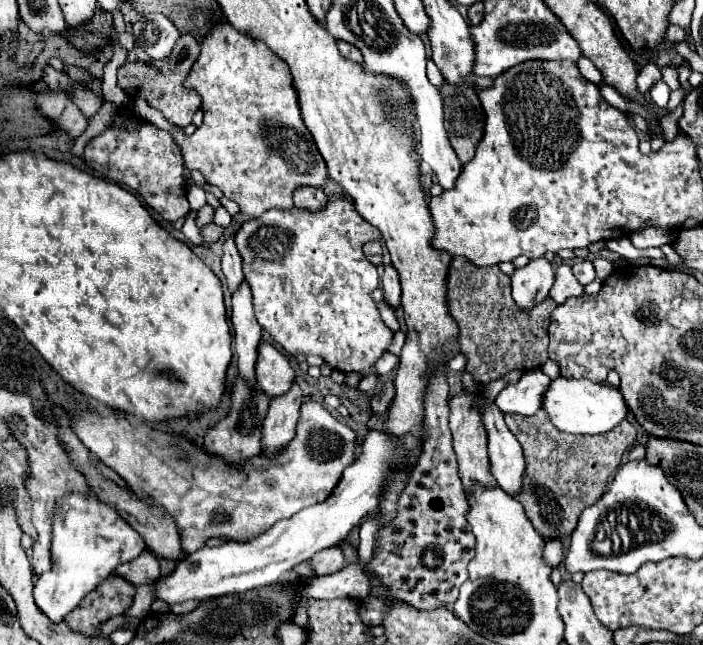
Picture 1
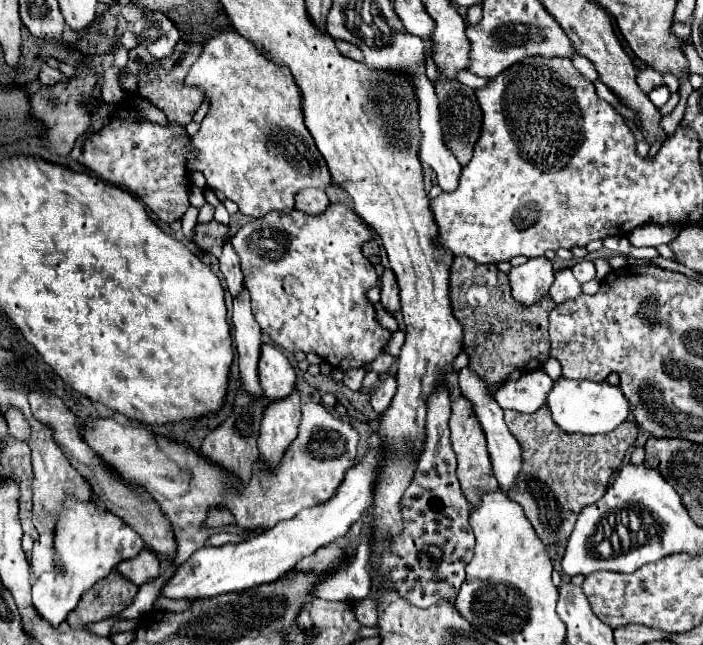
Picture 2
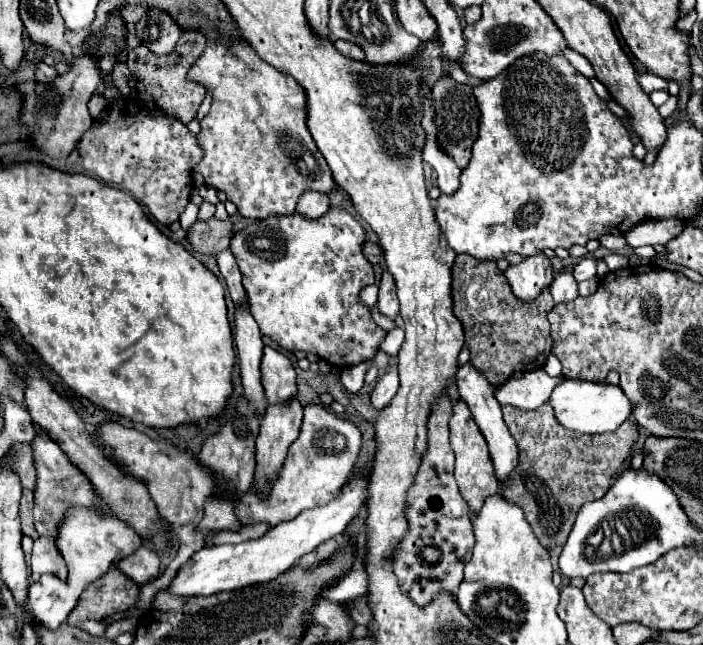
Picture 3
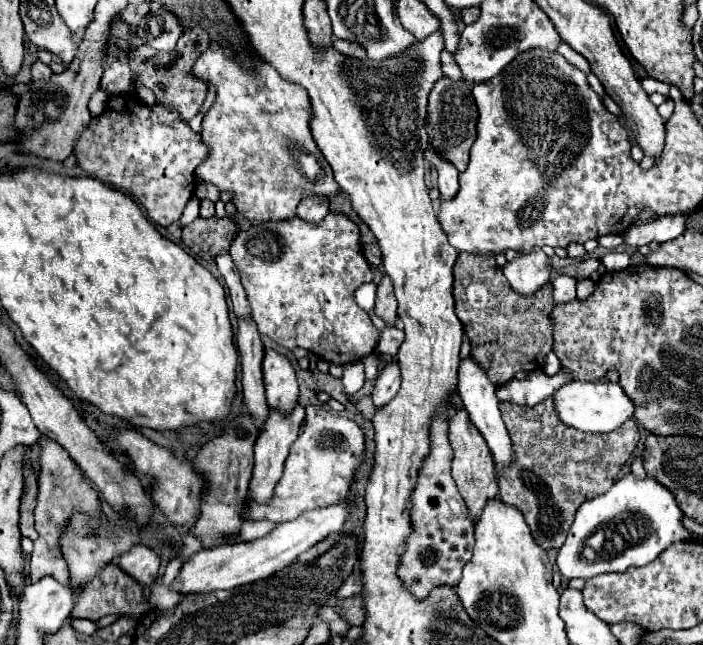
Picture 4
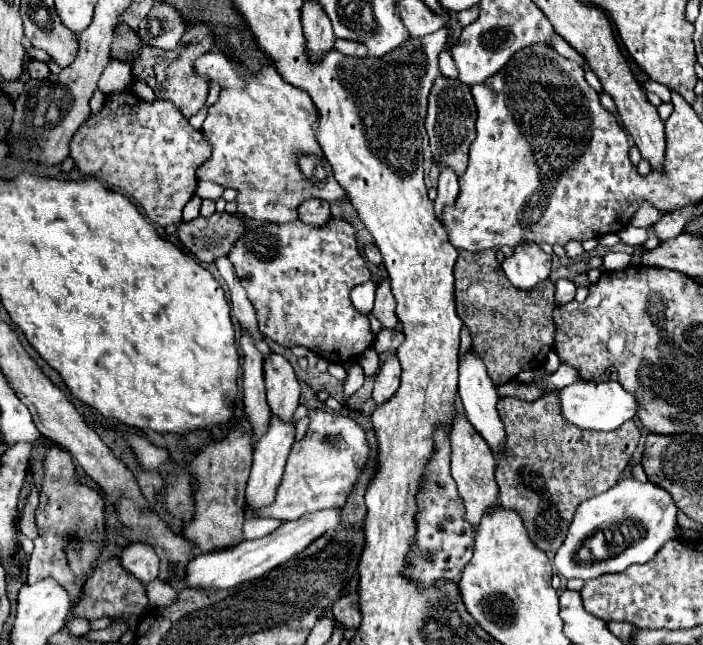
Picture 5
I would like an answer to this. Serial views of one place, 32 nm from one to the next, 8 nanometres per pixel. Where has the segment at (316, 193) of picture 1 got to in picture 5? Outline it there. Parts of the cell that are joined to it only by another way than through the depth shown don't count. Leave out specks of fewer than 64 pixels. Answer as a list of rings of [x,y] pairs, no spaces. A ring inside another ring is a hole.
[[[306,200],[300,206],[300,220],[304,220],[306,224],[322,226],[328,218],[330,218],[330,208],[326,200]]]

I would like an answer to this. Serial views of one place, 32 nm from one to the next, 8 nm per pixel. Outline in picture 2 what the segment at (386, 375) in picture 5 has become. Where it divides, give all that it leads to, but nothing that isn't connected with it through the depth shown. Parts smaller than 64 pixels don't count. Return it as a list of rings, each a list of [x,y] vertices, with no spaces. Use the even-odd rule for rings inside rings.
[[[392,374],[392,376],[386,376],[386,380],[372,392],[372,408],[378,414],[382,414],[388,408],[388,404],[392,402],[394,392],[396,392],[396,378]]]

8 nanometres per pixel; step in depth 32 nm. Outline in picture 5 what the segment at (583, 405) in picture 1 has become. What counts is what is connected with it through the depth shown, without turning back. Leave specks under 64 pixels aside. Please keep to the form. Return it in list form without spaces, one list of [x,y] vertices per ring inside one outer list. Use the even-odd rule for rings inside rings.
[[[578,380],[570,386],[564,386],[558,392],[560,400],[560,410],[566,422],[582,428],[582,430],[596,430],[596,432],[610,432],[620,428],[626,420],[634,418],[636,414],[636,400],[630,396],[620,382],[610,382],[610,380],[598,380],[598,382],[586,382]]]

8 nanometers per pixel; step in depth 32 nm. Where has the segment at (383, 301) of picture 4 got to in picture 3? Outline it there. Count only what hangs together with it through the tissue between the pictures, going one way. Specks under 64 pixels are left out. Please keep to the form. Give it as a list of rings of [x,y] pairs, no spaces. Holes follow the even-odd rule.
[[[384,270],[382,278],[380,278],[380,292],[378,292],[378,310],[388,316],[388,318],[396,318],[398,314],[398,300],[396,300],[396,282],[392,280],[392,276],[388,276],[388,270]]]

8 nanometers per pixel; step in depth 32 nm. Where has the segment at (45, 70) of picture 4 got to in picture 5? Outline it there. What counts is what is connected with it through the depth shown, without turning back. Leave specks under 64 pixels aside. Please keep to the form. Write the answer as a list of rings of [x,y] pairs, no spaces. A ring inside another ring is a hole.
[[[32,60],[32,62],[28,64],[28,70],[30,70],[30,76],[32,76],[32,78],[38,78],[38,80],[42,80],[44,76],[50,74],[48,66],[46,66],[44,62],[40,62],[40,60]]]

